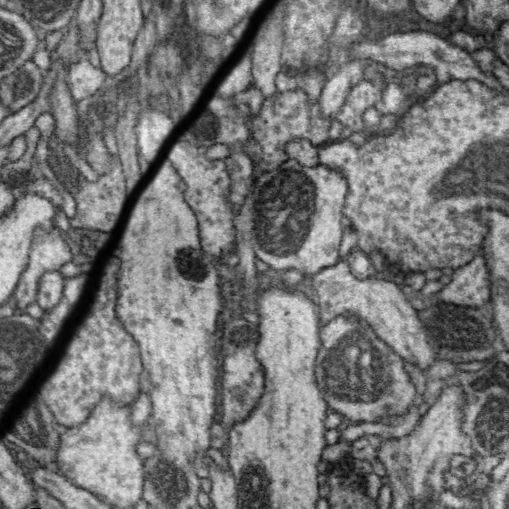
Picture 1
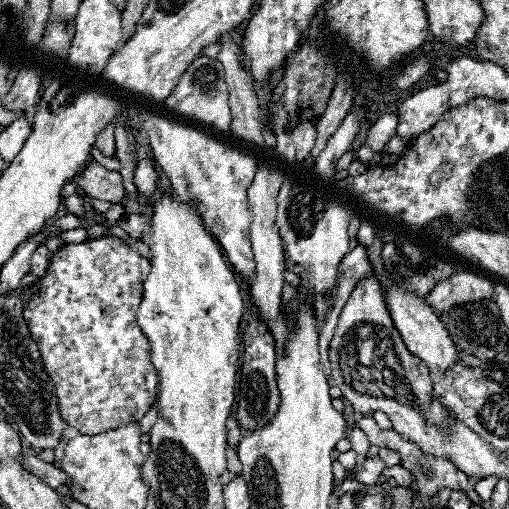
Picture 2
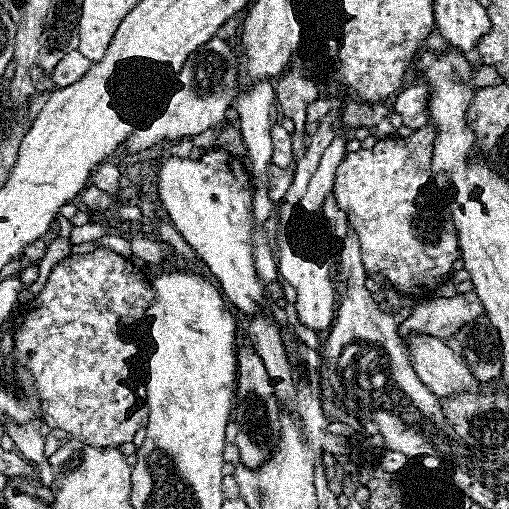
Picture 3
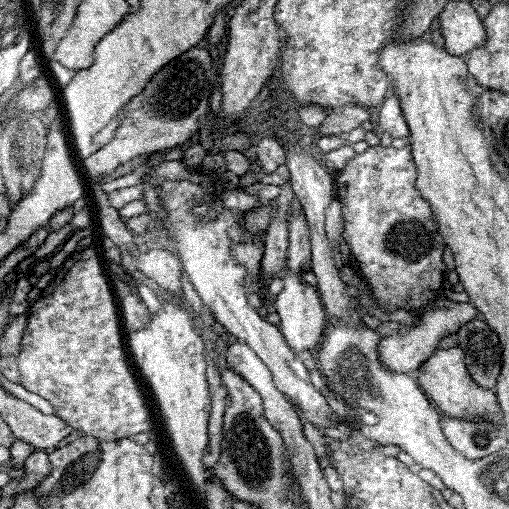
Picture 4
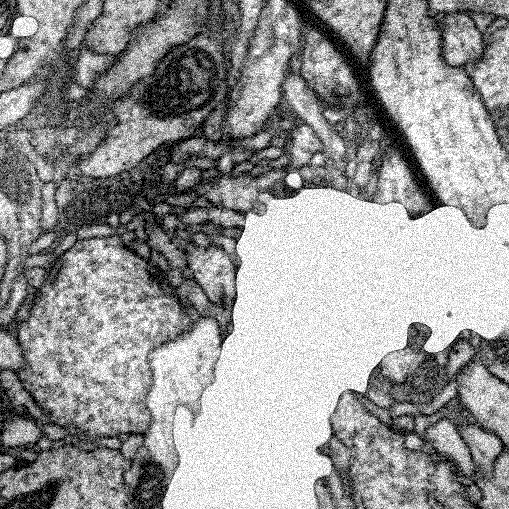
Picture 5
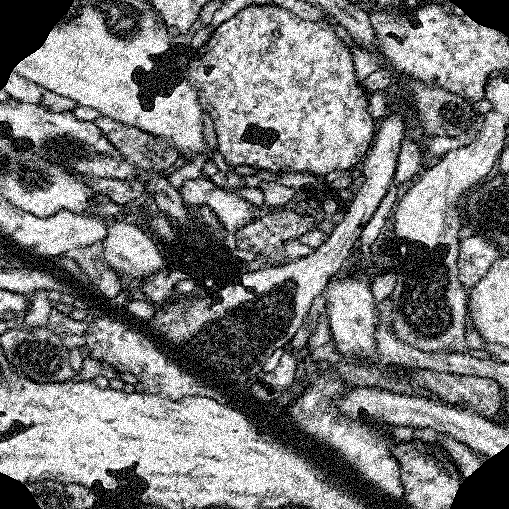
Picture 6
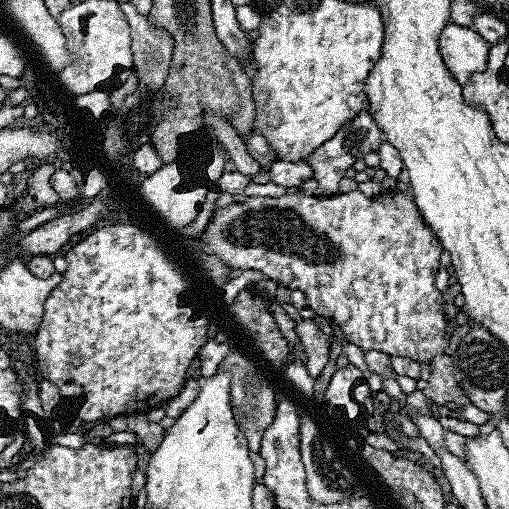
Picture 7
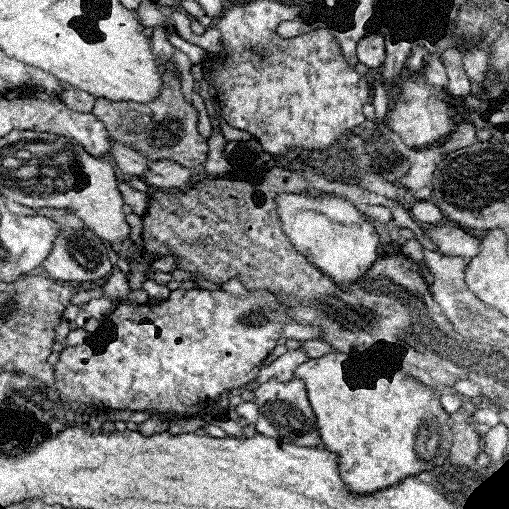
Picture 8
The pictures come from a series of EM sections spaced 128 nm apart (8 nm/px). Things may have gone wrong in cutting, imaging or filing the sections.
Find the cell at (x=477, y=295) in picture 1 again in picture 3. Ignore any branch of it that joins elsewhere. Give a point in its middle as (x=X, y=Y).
(x=443, y=317)

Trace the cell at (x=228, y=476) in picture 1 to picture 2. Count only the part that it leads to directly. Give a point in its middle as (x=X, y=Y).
(x=236, y=496)

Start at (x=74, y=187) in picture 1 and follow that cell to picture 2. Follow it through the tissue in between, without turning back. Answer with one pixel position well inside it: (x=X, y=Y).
(x=94, y=181)

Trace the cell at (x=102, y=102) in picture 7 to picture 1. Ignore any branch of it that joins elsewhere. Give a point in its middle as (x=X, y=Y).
(x=84, y=81)

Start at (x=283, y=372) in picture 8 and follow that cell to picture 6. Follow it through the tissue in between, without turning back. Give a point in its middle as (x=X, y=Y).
(x=282, y=375)

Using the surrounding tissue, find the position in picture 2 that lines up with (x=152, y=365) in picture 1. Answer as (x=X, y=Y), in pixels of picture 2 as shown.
(x=173, y=363)

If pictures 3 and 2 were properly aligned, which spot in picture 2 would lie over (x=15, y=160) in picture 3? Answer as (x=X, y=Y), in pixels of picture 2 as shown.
(x=24, y=136)

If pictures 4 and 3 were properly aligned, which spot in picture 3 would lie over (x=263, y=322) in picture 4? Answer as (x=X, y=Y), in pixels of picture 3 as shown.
(x=281, y=315)

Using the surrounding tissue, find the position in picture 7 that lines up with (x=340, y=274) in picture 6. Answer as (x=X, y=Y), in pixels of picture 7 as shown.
(x=169, y=201)

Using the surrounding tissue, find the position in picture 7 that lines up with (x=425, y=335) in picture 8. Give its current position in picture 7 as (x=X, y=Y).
(x=200, y=83)

